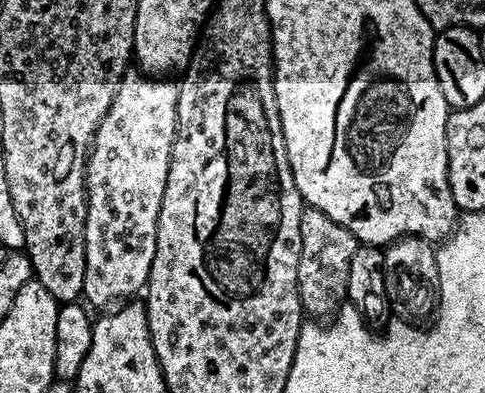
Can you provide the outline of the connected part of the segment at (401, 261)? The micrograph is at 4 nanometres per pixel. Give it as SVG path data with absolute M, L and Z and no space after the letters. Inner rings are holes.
M403 235L388 244L384 252L383 269L392 314L402 323L428 324L434 318L439 302L439 269L434 244L418 235Z

